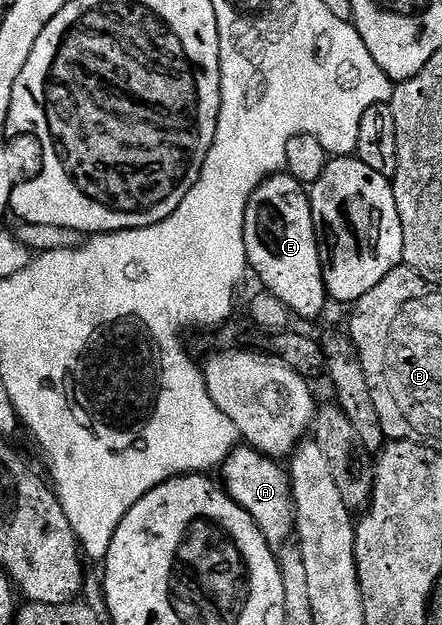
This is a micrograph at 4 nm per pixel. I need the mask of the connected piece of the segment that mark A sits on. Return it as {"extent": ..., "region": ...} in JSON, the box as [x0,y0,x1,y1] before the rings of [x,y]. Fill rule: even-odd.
{"extent":[220,445,296,549],"region":[[[239,445],[222,464],[220,474],[220,482],[232,501],[243,507],[252,517],[252,521],[256,521],[268,545],[275,549],[285,548],[296,531],[294,493],[290,487],[287,468],[249,445]]]}

